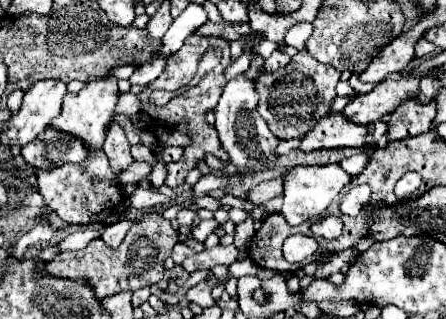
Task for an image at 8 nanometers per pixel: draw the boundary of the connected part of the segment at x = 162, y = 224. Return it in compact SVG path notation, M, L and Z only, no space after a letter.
M141 213L119 248L109 248L101 238L93 239L81 251L61 251L53 261L45 265L45 271L41 271L39 277L51 275L71 279L79 285L89 285L97 299L105 299L121 291L137 291L163 279L163 263L171 255L171 249L177 241L177 231L159 213Z

